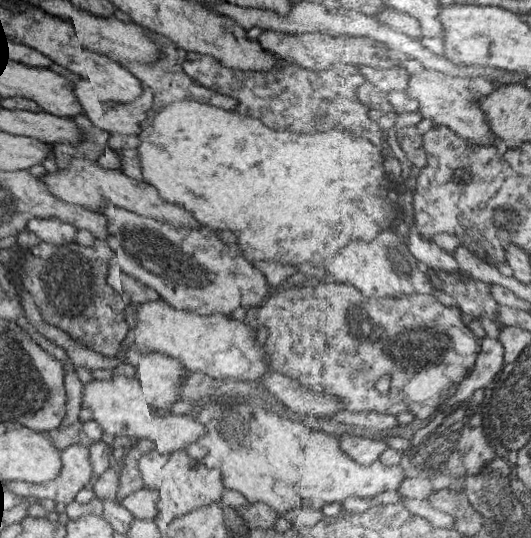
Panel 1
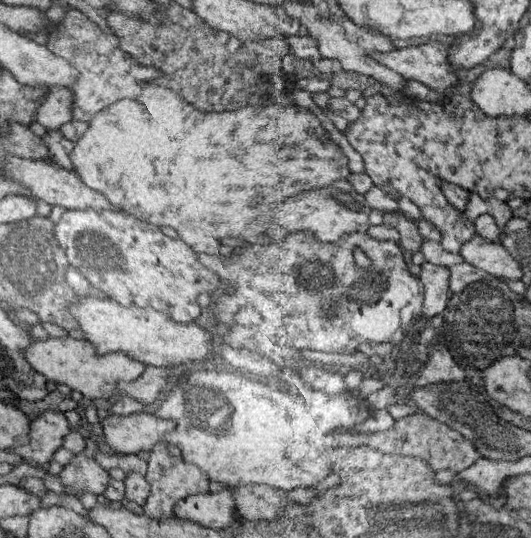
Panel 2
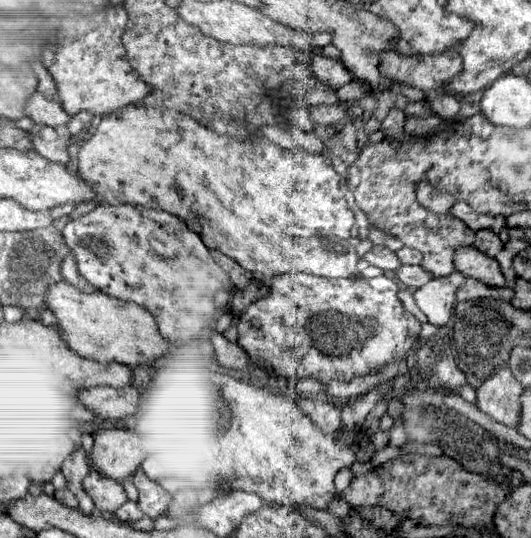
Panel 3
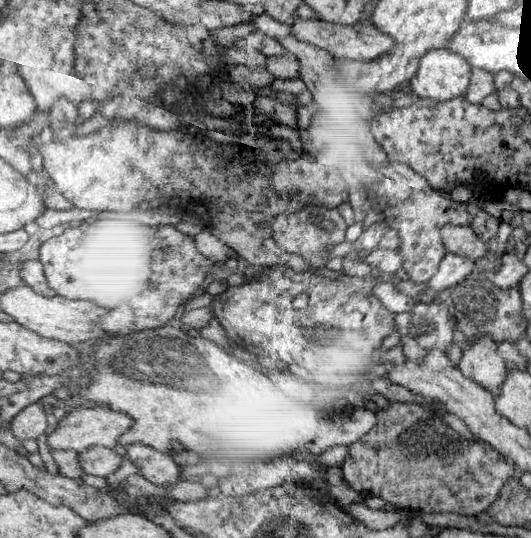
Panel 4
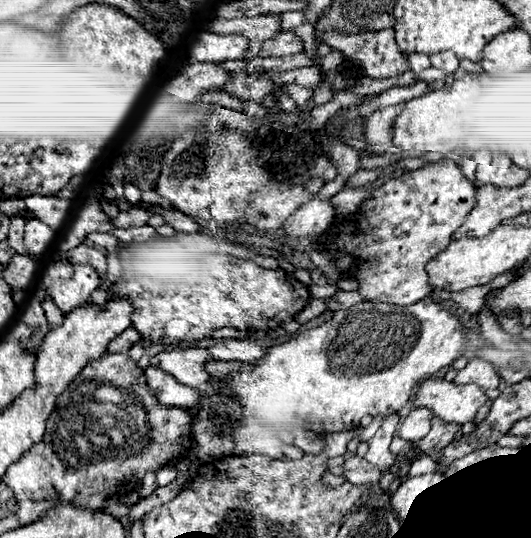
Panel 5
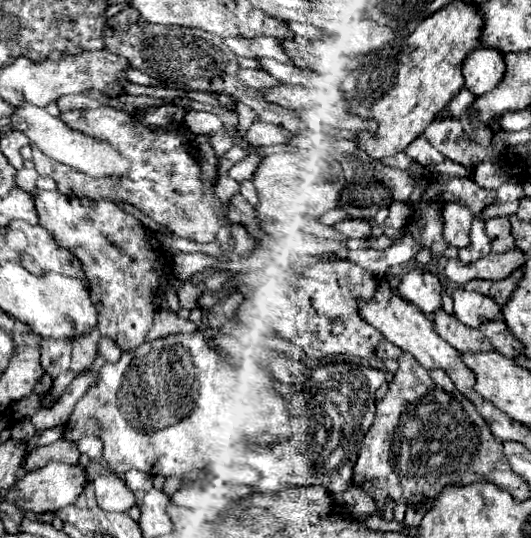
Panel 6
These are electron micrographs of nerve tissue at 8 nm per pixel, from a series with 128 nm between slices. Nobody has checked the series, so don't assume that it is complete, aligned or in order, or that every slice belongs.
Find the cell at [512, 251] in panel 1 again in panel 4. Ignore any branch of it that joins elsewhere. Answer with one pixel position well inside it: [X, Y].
[318, 71]

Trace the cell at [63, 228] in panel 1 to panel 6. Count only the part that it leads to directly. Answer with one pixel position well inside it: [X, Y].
[19, 204]

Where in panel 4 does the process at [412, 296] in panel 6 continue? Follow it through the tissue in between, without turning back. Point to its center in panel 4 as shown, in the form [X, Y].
[428, 325]

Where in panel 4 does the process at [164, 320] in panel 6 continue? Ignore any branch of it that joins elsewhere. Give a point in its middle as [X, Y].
[198, 318]

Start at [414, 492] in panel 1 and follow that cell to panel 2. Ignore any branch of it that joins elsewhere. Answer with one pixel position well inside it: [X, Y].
[381, 421]

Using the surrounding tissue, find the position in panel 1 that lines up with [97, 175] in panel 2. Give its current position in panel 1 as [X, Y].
[150, 175]

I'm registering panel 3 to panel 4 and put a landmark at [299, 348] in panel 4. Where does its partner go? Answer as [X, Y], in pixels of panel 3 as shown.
[323, 354]

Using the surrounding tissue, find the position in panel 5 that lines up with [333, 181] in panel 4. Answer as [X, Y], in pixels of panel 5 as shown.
[162, 142]

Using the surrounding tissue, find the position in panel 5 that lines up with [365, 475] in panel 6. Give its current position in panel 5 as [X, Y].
[187, 445]

